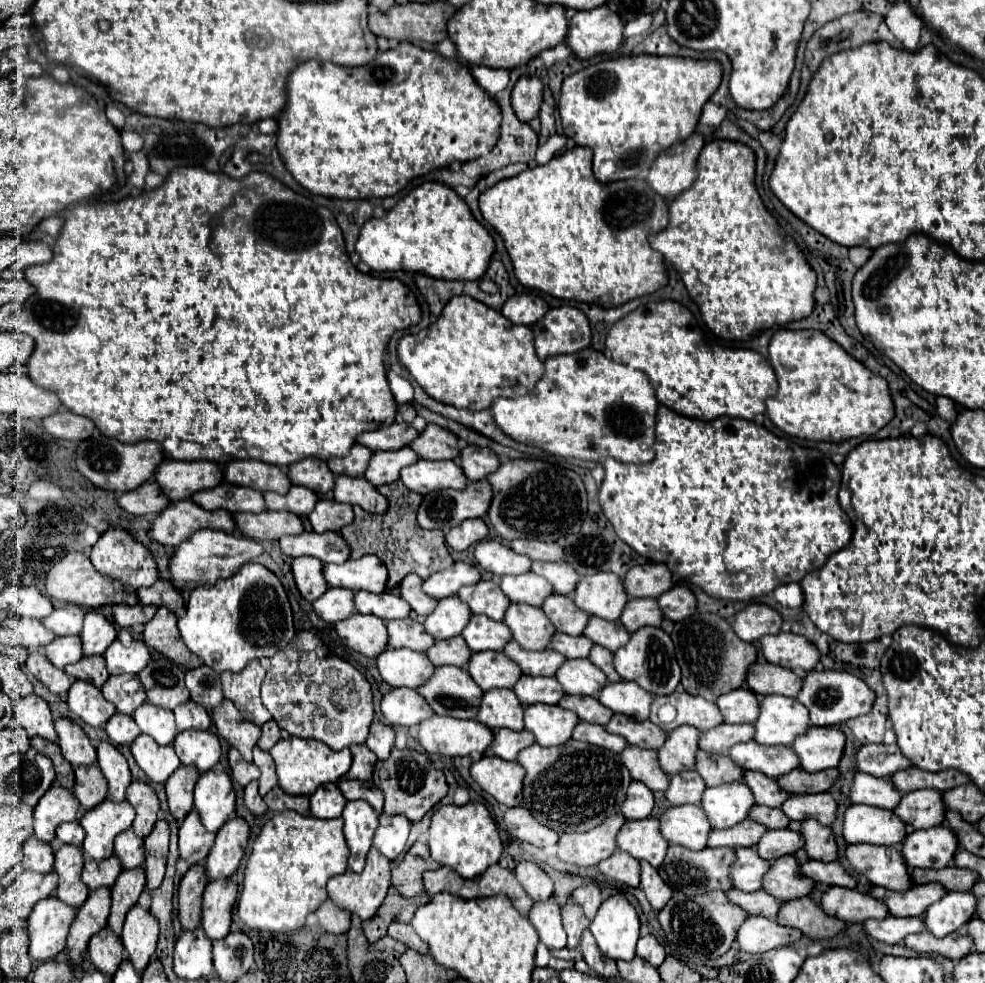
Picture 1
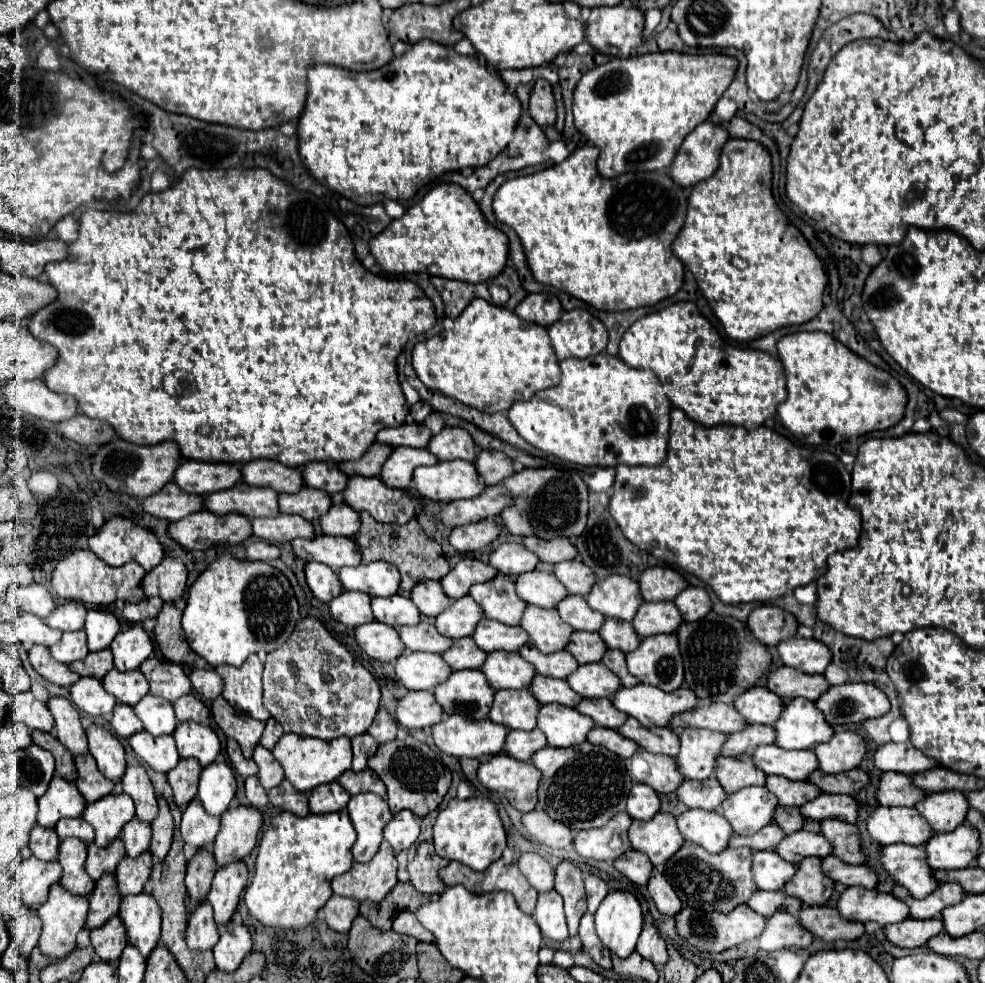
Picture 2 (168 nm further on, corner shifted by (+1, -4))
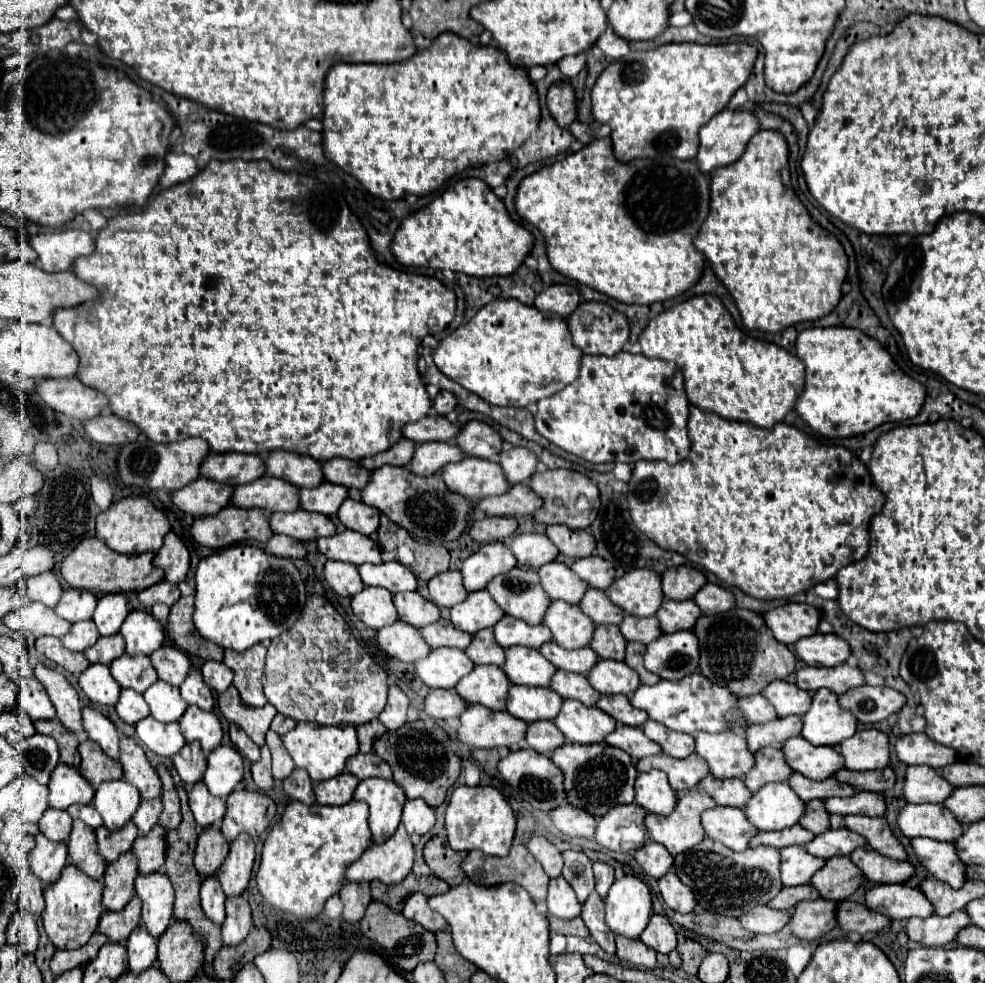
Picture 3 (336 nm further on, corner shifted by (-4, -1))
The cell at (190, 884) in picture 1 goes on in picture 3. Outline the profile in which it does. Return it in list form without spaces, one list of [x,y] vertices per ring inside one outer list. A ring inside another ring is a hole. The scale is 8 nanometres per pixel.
[[[205,829],[199,835],[197,849],[195,849],[195,869],[205,879],[215,875],[215,871],[223,865],[229,853],[229,843],[219,833],[219,829]]]

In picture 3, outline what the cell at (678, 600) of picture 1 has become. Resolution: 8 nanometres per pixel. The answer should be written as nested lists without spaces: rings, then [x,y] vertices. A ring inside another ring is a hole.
[[[707,583],[703,585],[693,601],[697,603],[697,607],[701,609],[703,615],[715,615],[715,613],[723,613],[723,611],[729,611],[735,607],[735,599],[733,599],[733,593],[715,585],[715,583]]]

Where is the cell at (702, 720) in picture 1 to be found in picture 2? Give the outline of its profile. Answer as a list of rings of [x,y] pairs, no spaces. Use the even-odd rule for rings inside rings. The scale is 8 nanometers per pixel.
[[[716,702],[712,706],[700,706],[692,712],[684,712],[682,716],[676,716],[670,728],[672,730],[708,728],[708,730],[732,734],[732,732],[746,728],[746,720],[742,720],[742,716],[738,716],[738,710],[732,704]]]

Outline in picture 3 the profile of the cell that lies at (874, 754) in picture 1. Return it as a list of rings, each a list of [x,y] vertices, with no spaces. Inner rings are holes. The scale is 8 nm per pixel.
[[[909,733],[895,743],[897,759],[905,765],[927,765],[941,769],[951,763],[951,749],[929,741],[925,733]]]

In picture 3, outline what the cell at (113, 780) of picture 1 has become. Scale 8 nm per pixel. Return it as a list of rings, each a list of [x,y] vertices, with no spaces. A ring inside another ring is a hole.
[[[83,707],[83,727],[85,727],[87,737],[91,741],[99,743],[105,755],[113,757],[115,761],[119,759],[119,741],[121,741],[121,735],[117,733],[115,725],[105,715],[101,715],[93,707]]]

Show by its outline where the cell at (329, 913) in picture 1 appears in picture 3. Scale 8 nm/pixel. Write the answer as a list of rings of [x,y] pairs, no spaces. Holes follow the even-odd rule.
[[[343,885],[343,889],[339,891],[341,901],[343,901],[343,919],[347,923],[357,923],[367,905],[371,903],[371,895],[369,895],[369,885]]]

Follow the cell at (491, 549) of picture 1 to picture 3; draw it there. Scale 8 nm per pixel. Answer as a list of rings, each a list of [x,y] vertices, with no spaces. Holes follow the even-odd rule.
[[[527,533],[527,535],[517,535],[511,541],[511,551],[515,553],[517,565],[525,569],[539,569],[545,563],[551,563],[559,551],[551,545],[547,535],[539,533]]]

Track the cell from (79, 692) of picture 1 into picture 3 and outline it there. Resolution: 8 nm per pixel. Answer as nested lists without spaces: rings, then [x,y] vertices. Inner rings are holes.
[[[89,665],[79,675],[79,687],[95,705],[115,705],[121,695],[119,683],[111,677],[107,665]]]

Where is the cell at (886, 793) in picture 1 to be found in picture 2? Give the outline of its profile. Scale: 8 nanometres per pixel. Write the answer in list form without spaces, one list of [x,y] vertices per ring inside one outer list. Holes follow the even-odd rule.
[[[884,772],[876,794],[880,806],[914,806],[924,796],[920,788],[910,784],[910,776],[898,772]]]

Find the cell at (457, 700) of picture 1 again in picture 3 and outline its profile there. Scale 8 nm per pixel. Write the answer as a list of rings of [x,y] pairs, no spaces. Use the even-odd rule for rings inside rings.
[[[477,665],[469,675],[465,675],[455,691],[467,705],[483,705],[487,709],[503,711],[503,701],[509,689],[503,669],[495,665]]]

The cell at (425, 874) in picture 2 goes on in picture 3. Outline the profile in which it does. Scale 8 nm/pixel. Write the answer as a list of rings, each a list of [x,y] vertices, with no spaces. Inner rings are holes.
[[[441,835],[431,837],[423,847],[423,857],[425,857],[427,867],[433,871],[435,877],[447,881],[447,885],[451,885],[451,887],[459,885],[465,879],[465,875],[459,867],[465,855],[467,853],[453,851],[447,845],[447,839],[441,837]]]

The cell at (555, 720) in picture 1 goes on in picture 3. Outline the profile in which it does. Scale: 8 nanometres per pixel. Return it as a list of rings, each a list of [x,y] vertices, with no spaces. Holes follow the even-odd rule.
[[[565,699],[559,715],[553,719],[557,729],[569,743],[599,743],[615,729],[615,721],[595,707],[587,707],[575,699]]]

